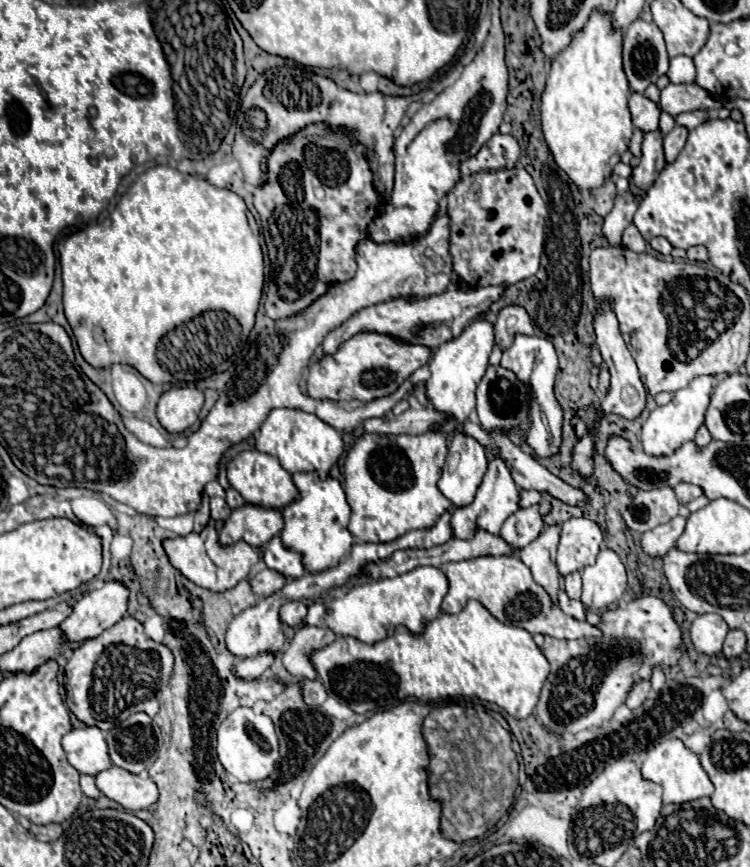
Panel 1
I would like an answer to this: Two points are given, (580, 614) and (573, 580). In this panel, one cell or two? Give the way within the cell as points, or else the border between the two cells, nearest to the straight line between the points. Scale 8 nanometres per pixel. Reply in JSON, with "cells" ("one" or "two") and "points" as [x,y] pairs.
{"cells":"two","points":[[562,587],[565,589],[566,595],[568,595],[570,599],[580,600]]}

